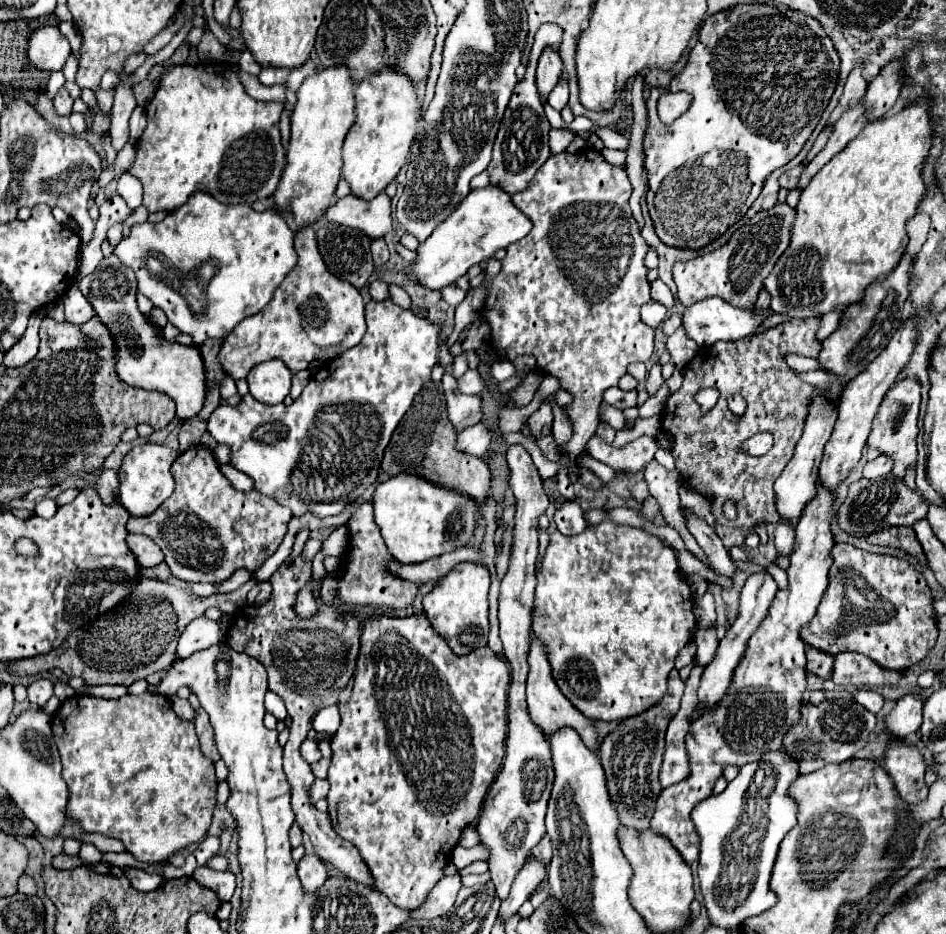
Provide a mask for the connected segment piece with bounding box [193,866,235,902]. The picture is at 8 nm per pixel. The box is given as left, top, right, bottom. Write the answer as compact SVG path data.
M201 866L201 868L197 868L197 870L193 872L193 878L195 878L201 886L205 886L205 888L217 892L217 896L219 896L223 902L225 902L225 900L231 900L233 892L235 892L235 874L231 874L229 870L217 872L217 870L211 870L211 868L207 868L207 866Z

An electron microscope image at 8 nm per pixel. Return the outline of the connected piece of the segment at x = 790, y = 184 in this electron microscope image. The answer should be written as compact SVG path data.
M799 164L799 166L795 166L795 168L787 170L787 172L783 172L783 174L781 174L781 178L779 178L781 188L793 190L793 188L799 184L799 178L801 178L801 174L803 174L803 170L805 170L805 168L807 168L807 164Z

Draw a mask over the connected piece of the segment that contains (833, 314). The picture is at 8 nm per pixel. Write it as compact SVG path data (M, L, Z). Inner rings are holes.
M831 310L829 314L823 316L823 322L821 322L821 326L819 326L819 334L817 334L821 340L825 340L825 338L837 328L837 324L839 324L839 314L841 314L839 310Z

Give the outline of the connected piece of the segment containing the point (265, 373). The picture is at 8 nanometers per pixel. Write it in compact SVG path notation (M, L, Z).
M269 360L257 364L249 376L249 394L263 404L279 404L289 394L291 388L291 370L287 370L285 362Z

